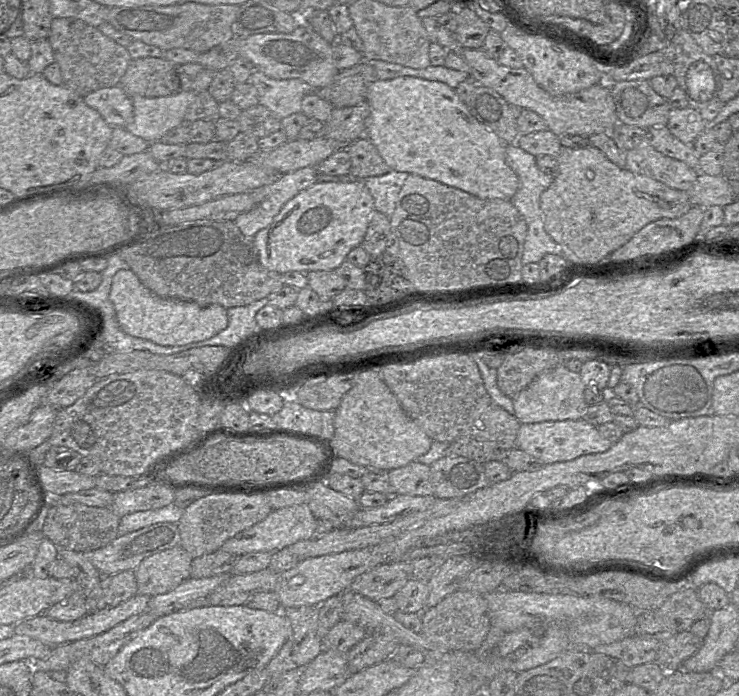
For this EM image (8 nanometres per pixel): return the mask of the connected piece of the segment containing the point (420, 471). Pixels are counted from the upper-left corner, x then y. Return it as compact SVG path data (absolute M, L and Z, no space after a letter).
M413 461L386 472L393 494L410 496L434 495L430 465Z

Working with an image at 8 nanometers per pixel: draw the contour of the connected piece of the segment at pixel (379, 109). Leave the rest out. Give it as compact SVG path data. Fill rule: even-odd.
M402 76L390 80L375 80L367 90L369 116L365 136L392 169L432 179L467 192L480 199L510 201L519 188L519 178L506 162L506 144L469 112L455 89L443 82Z

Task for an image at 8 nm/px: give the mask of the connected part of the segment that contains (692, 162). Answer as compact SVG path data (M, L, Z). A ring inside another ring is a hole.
M666 126L648 129L651 145L660 153L679 160L698 170L700 156L693 145L684 144L673 136Z

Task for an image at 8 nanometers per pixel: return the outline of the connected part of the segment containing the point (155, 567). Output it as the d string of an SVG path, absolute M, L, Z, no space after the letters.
M180 545L144 559L134 570L138 587L137 594L153 597L175 589L190 578L192 560L193 558Z

